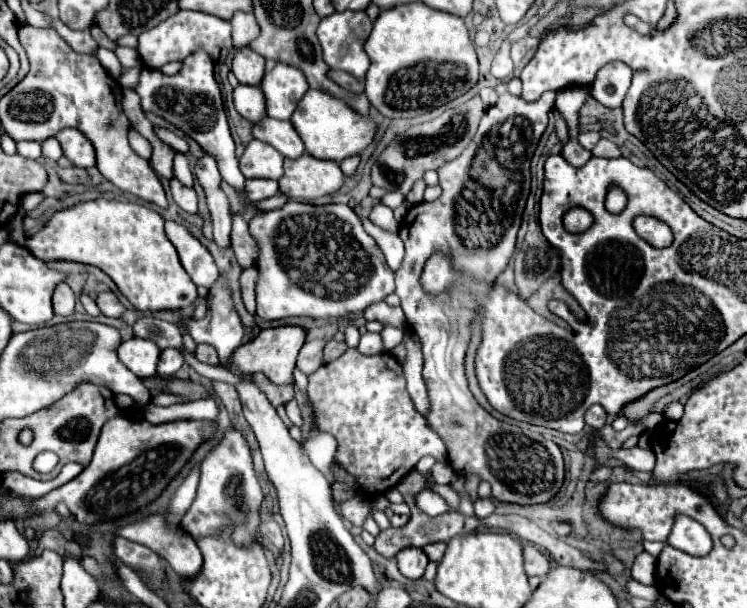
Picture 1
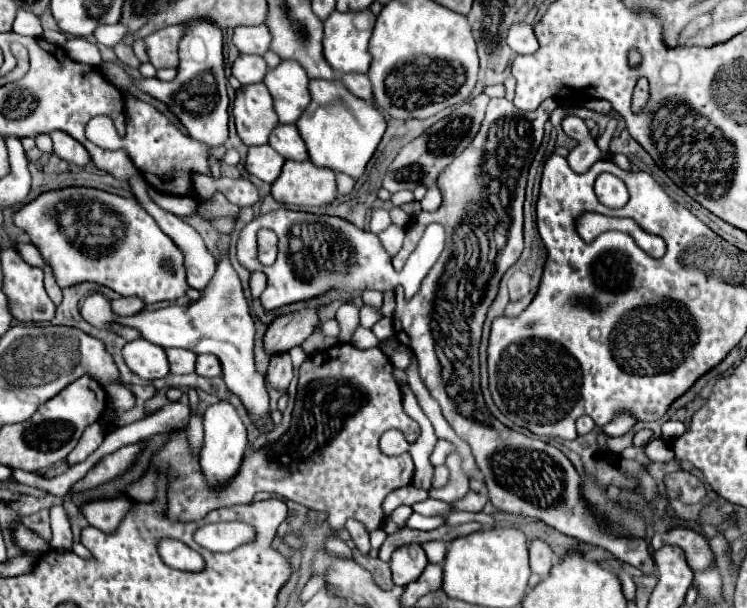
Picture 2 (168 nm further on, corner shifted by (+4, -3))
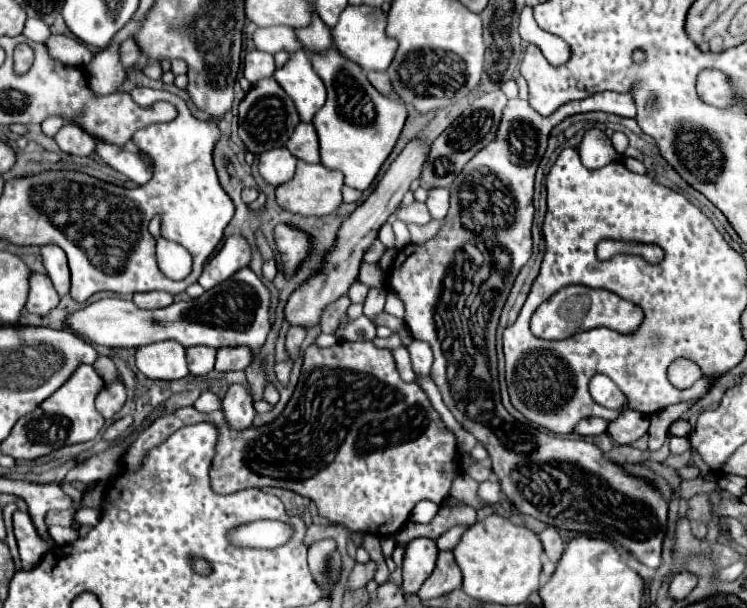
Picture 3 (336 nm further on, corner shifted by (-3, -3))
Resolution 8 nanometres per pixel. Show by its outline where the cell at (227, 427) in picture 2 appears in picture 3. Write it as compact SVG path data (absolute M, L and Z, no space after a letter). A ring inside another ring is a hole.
M241 385L229 387L225 399L221 401L221 411L231 431L243 431L251 427L251 421L255 417L253 399Z

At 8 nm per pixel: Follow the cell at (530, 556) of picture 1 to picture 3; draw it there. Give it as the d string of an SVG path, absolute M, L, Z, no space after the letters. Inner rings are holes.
M547 527L539 537L541 537L543 549L545 549L545 555L549 557L549 561L557 563L563 555L563 549L565 549L565 543L563 543L559 531L555 527Z

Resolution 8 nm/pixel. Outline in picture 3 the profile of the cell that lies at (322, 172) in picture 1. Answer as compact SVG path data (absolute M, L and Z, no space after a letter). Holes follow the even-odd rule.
M297 161L297 171L291 181L277 187L277 203L293 213L301 215L329 215L341 205L341 187L343 187L343 173L325 169L321 163L311 165L305 161Z

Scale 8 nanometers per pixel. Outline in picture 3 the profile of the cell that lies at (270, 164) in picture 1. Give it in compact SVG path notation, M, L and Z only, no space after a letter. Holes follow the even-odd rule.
M285 147L271 149L259 155L259 173L267 183L277 187L281 183L287 183L295 175L295 163L297 159Z

